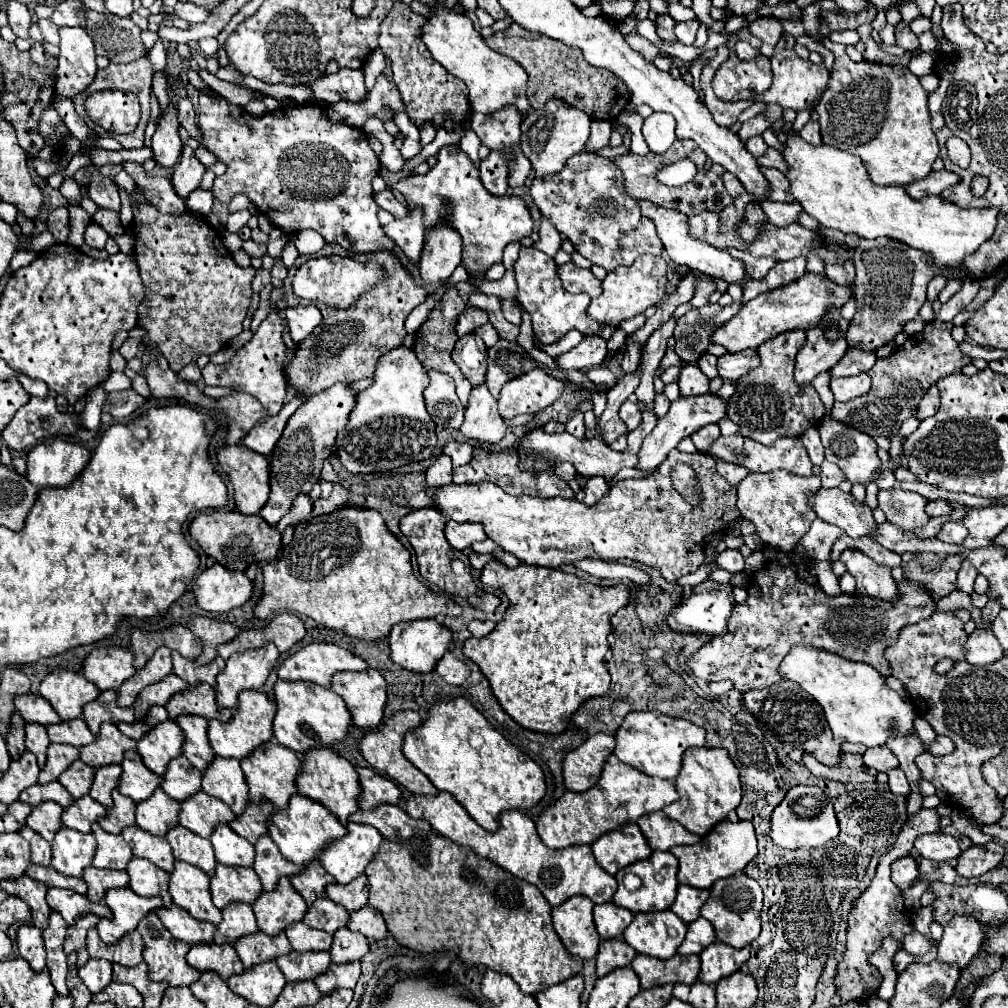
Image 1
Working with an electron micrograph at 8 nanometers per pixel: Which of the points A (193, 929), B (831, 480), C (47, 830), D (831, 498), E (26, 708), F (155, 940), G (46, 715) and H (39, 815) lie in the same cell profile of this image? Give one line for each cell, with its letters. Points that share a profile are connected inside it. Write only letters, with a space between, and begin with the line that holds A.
A
B
C H
D
E G
F

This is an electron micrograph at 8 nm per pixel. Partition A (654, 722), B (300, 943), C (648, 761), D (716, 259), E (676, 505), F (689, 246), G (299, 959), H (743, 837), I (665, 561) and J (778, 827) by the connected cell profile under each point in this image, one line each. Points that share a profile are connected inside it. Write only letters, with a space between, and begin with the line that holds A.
A C
B
D F
E I
G
H
J

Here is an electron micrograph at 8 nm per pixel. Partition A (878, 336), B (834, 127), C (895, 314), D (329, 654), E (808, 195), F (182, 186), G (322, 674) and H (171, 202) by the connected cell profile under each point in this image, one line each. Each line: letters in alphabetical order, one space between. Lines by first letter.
A C
B
D G
E
F
H

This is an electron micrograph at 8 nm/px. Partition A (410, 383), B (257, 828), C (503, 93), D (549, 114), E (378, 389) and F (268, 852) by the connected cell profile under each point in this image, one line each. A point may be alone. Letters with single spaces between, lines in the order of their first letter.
A E
B
C
D
F

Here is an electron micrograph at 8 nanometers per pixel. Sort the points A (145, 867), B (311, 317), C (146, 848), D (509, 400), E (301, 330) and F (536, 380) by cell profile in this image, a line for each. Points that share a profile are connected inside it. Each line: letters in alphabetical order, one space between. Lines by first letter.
A
B E
C
D F

